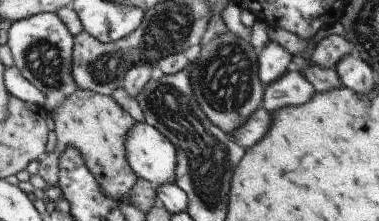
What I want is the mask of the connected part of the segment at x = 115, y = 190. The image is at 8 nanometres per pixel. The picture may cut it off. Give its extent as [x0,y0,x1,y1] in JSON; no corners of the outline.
[38,89,140,200]

